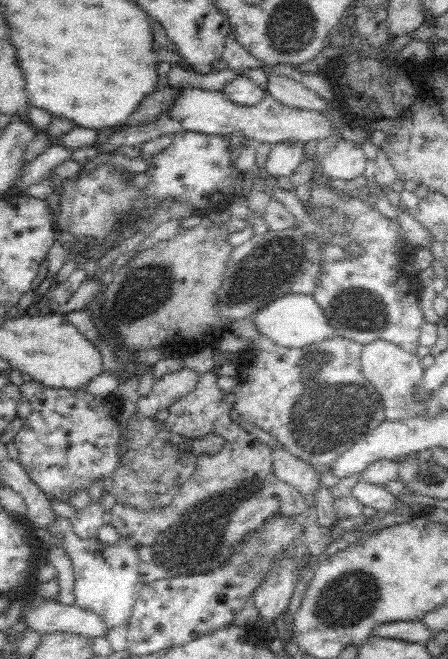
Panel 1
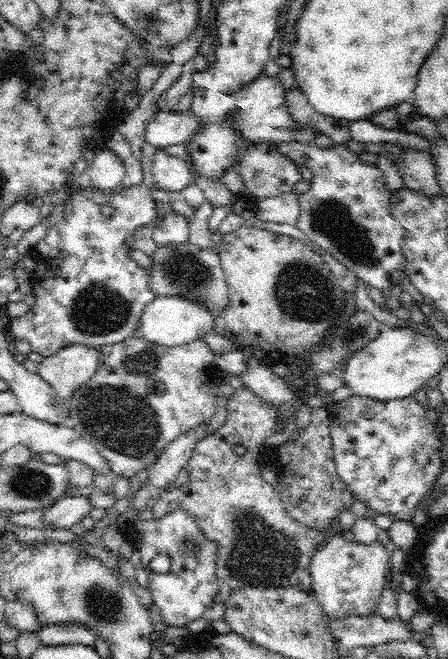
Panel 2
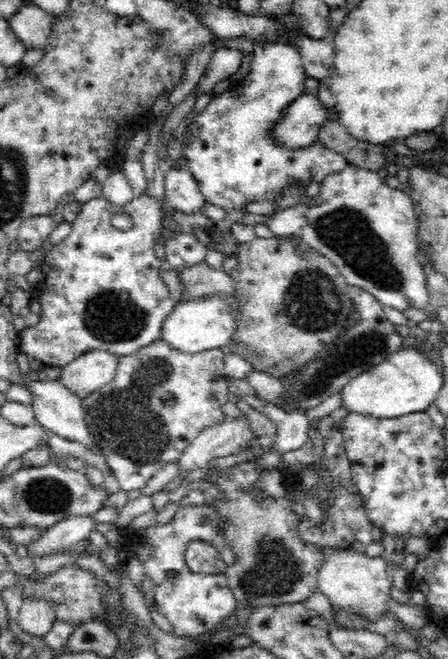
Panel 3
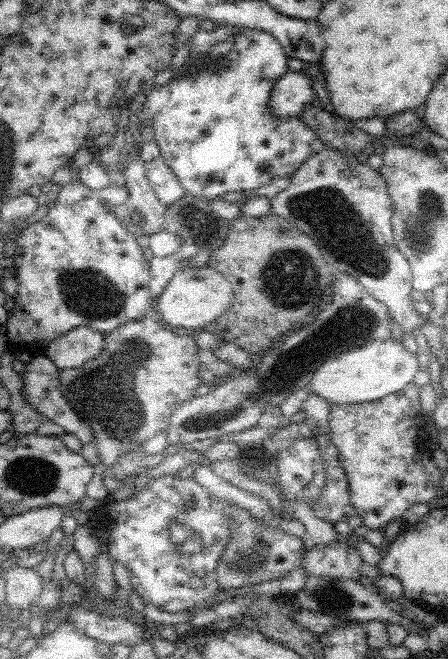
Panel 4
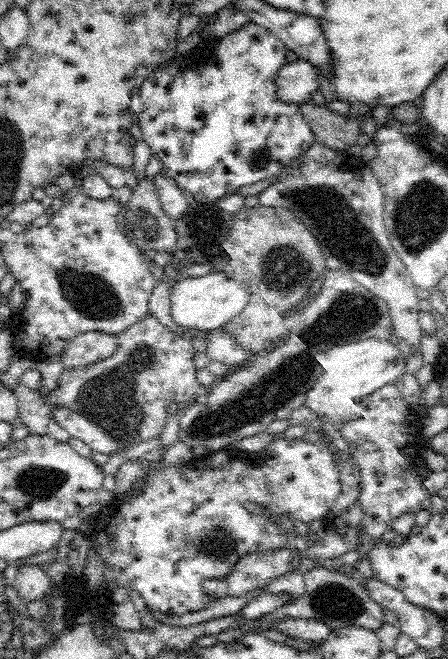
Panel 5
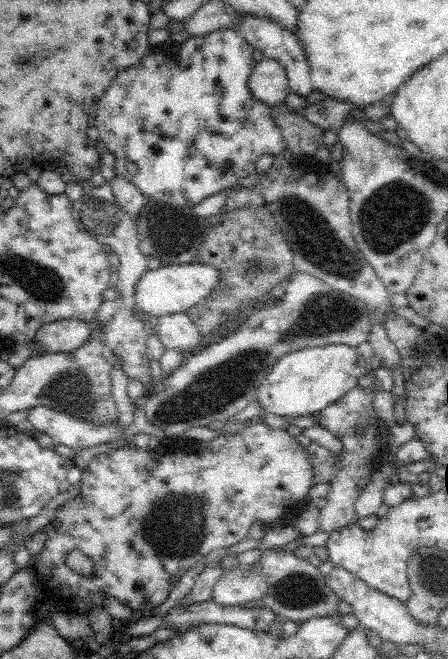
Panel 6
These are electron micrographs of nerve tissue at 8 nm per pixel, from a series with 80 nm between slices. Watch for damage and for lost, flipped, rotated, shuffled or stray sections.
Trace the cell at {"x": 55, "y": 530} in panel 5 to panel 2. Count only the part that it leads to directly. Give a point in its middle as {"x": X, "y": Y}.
{"x": 66, "y": 512}

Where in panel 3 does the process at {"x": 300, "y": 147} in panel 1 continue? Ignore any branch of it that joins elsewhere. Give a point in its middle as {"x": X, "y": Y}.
{"x": 182, "y": 190}

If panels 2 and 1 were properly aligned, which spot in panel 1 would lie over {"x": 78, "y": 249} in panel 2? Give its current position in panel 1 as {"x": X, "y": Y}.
{"x": 376, "y": 243}

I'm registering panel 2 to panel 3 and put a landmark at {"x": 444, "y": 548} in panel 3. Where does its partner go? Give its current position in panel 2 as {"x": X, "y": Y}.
{"x": 432, "y": 534}

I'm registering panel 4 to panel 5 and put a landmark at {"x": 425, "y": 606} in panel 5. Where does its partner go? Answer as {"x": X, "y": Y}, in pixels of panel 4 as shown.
{"x": 419, "y": 599}

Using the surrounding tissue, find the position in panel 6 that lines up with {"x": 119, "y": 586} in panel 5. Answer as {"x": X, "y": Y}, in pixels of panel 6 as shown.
{"x": 82, "y": 579}

